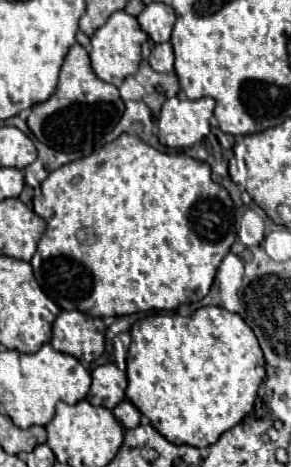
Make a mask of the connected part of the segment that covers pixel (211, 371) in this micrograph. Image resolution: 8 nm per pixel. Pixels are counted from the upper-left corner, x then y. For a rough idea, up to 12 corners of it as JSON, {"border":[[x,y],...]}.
{"border":[[220,306],[136,320],[126,398],[210,446],[252,410],[264,356]]}

